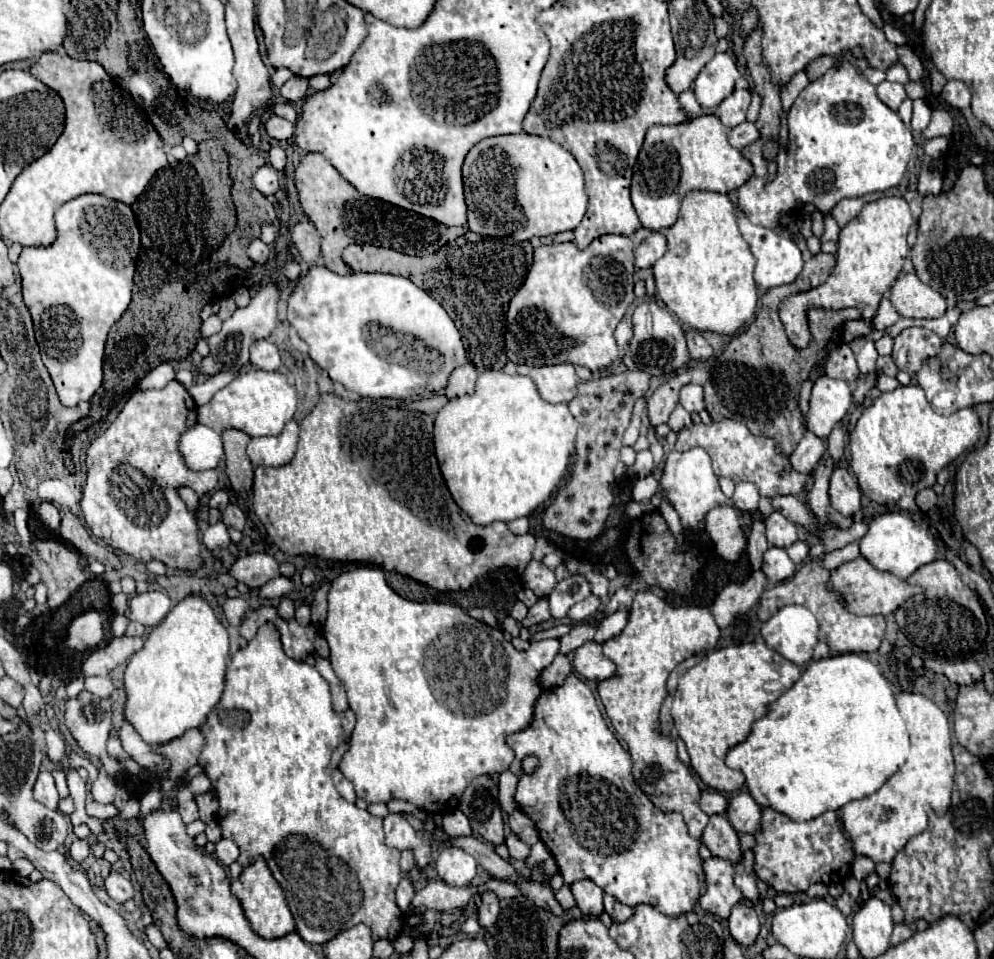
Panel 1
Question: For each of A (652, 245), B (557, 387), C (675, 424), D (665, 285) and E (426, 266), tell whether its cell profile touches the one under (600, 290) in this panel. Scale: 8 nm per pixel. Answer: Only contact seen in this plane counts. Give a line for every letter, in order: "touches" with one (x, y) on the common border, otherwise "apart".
A: touches (633, 259)
B: touches (550, 364)
C: apart
D: apart
E: touches (510, 302)

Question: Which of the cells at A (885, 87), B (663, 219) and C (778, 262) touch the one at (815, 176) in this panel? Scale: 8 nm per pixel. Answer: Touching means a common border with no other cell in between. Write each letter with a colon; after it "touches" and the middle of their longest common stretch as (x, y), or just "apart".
A: touches (883, 101)
B: touches (752, 168)
C: touches (754, 223)

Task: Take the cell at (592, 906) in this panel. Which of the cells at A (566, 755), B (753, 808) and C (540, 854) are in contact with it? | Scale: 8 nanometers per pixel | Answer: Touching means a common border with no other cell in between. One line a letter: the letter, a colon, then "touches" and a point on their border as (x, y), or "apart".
A: touches (588, 879)
B: apart
C: apart

